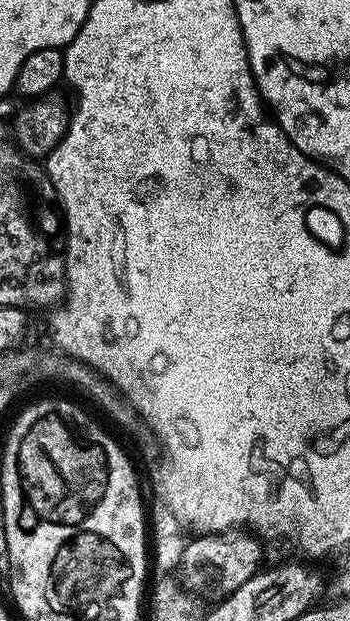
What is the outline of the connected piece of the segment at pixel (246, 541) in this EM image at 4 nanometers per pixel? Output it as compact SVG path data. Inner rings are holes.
M243 528L229 530L226 534L201 534L192 537L186 543L177 565L182 586L204 599L227 598L234 590L241 588L245 580L259 573L259 561L263 558L263 550L259 545L260 539Z

